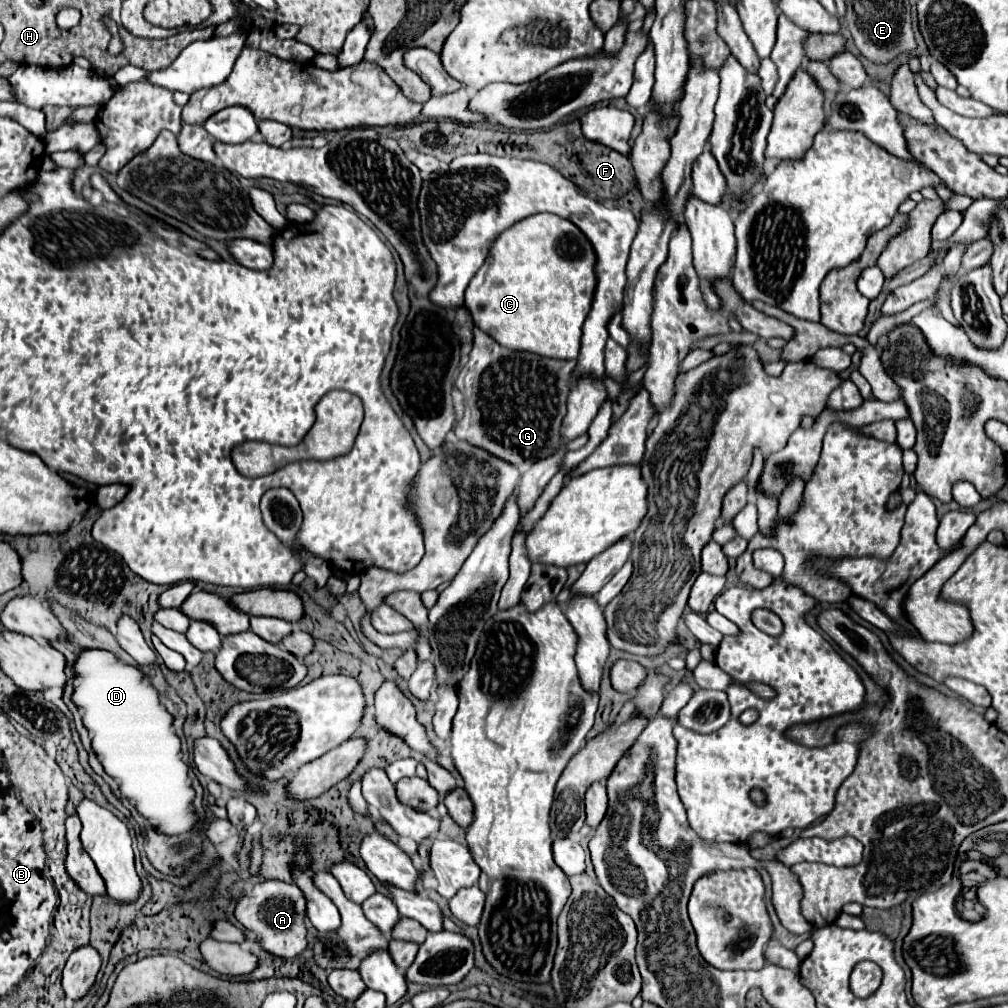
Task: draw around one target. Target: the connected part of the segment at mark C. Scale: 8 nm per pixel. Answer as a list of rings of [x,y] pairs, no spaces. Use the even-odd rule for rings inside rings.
[[[537,213],[531,215],[519,223],[515,223],[513,227],[505,229],[493,243],[487,261],[483,263],[483,267],[477,271],[477,275],[471,279],[467,291],[465,291],[465,307],[471,311],[475,325],[485,331],[487,335],[491,335],[495,341],[499,341],[501,345],[505,345],[507,349],[521,349],[521,351],[529,351],[529,353],[537,353],[541,357],[551,357],[551,359],[577,359],[579,357],[579,349],[581,349],[581,327],[583,321],[591,309],[591,301],[593,301],[593,291],[597,285],[597,277],[595,277],[595,263],[597,263],[597,255],[593,245],[589,243],[589,239],[581,233],[581,229],[577,225],[573,225],[569,219],[563,219],[559,215],[553,213]]]

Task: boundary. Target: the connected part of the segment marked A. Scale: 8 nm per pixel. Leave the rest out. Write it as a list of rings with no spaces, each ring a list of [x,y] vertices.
[[[267,879],[263,883],[255,883],[243,889],[235,905],[235,917],[245,929],[257,933],[257,941],[267,953],[281,957],[281,959],[293,959],[301,951],[307,949],[307,929],[305,929],[307,909],[305,905],[307,901],[303,897],[303,891],[295,883]]]

